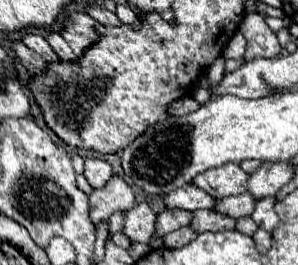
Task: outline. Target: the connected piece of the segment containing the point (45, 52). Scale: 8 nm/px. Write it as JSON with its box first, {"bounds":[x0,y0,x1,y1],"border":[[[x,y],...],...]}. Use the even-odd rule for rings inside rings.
{"bounds":[22,34,60,62],"border":[[[26,34],[22,38],[22,42],[26,42],[26,46],[30,46],[34,52],[38,52],[42,58],[46,58],[48,62],[60,62],[60,58],[56,56],[56,52],[50,48],[50,44],[46,42],[44,36],[40,34]]]}

